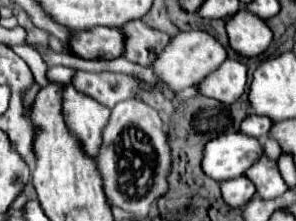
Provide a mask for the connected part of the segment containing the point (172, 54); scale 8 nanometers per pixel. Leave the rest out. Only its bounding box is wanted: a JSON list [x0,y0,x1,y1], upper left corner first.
[151,31,227,91]

